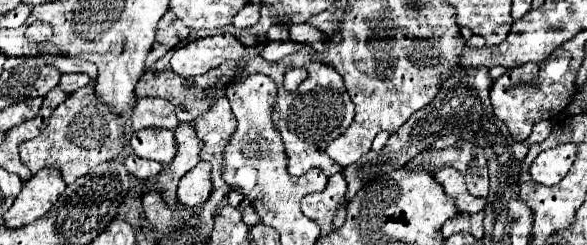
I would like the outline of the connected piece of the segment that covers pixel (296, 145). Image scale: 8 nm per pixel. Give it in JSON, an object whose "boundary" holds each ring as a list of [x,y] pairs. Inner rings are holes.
{"boundary":[[[291,54],[279,62],[267,62],[261,56],[255,56],[255,58],[249,58],[247,62],[239,64],[239,72],[237,72],[235,80],[245,78],[255,72],[271,76],[279,88],[273,122],[285,144],[285,152],[289,158],[289,172],[293,176],[303,176],[311,168],[321,168],[327,176],[333,176],[333,174],[341,172],[341,166],[325,154],[325,148],[331,140],[335,140],[349,128],[349,124],[353,122],[353,116],[355,116],[355,108],[351,106],[351,98],[347,94],[343,78],[337,74],[337,70],[315,58],[309,58],[309,78],[299,86],[299,90],[297,92],[283,90],[283,74],[285,74],[287,66],[293,68],[297,64],[305,64],[305,62],[297,62],[301,58],[303,56]]]}

